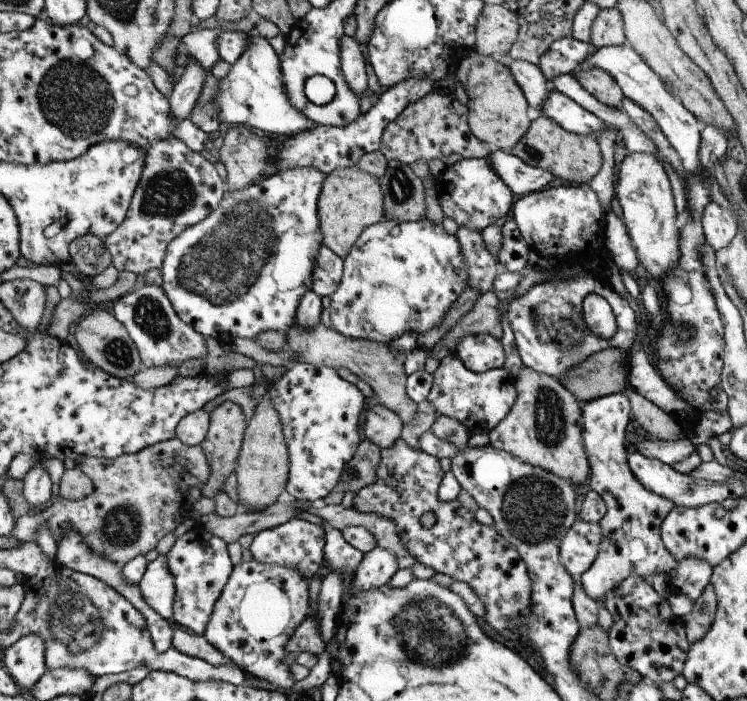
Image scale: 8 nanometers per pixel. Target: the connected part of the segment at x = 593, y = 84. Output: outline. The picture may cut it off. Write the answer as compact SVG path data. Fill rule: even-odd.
M580 68L576 70L577 81L602 104L622 110L621 102L625 94L621 86L608 74L599 68Z

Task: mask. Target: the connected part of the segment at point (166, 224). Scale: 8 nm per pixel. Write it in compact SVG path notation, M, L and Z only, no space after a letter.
M176 137L160 139L148 147L145 165L126 218L104 238L116 270L142 274L161 268L167 246L185 228L210 214L229 186L220 179L212 162Z

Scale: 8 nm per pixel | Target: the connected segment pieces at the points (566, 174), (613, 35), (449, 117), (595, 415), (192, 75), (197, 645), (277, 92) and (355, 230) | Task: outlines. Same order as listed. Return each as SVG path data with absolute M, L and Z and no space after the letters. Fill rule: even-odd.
M540 116L531 122L529 131L511 150L518 158L533 167L551 172L556 178L570 184L585 185L598 174L603 167L603 154L594 133L579 135L564 130L557 122L547 116Z
M604 9L598 13L591 28L591 43L597 49L627 44L621 12Z
M433 91L423 96L418 102L408 105L404 112L390 122L382 136L382 154L391 161L412 164L416 160L430 162L433 158L446 158L456 152L463 159L487 159L493 148L478 140L469 127L469 108L460 104L456 96L437 94Z
M622 393L609 394L597 399L581 403L581 423L583 426L583 445L589 460L590 479L586 489L597 492L606 505L606 514L599 520L602 529L602 538L592 566L581 576L584 590L601 603L605 594L614 589L630 575L640 575L650 584L657 574L663 574L666 580L667 594L676 594L688 597L692 602L697 601L704 592L706 585L711 582L713 568L709 562L698 557L686 557L679 561L663 545L660 527L662 521L677 505L673 500L660 496L648 490L631 471L628 453L626 451L626 428L632 418L631 404L628 397Z
M198 61L187 62L186 72L174 84L169 98L171 116L179 122L189 119L192 109L199 97L208 71L205 71Z
M184 629L173 630L173 647L182 655L198 657L213 665L232 664L231 660L216 650L204 635L189 634Z
M255 28L246 34L250 36L247 38L243 53L232 64L229 73L219 85L217 94L217 103L221 108L219 119L228 124L247 124L268 134L288 137L314 126L290 104L283 89L280 57L268 43L268 39L258 34Z
M338 167L332 173L325 175L318 199L319 225L323 234L323 244L344 258L360 234L370 225L384 220L384 193L379 179L373 174L353 167Z

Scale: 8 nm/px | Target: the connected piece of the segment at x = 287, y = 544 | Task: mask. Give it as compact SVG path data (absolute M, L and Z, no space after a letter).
M292 518L277 527L263 530L255 535L249 549L258 562L297 568L308 580L323 569L325 532L323 527L304 520Z

